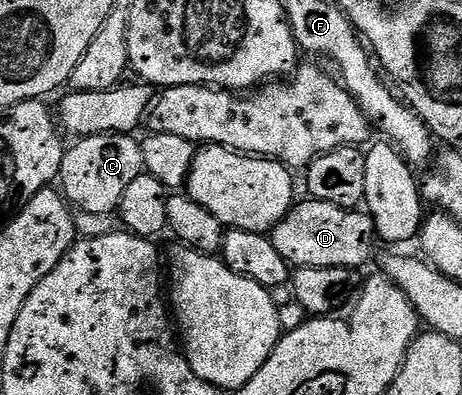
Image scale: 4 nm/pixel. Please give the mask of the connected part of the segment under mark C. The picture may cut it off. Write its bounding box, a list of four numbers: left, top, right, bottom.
[59,133,145,214]

